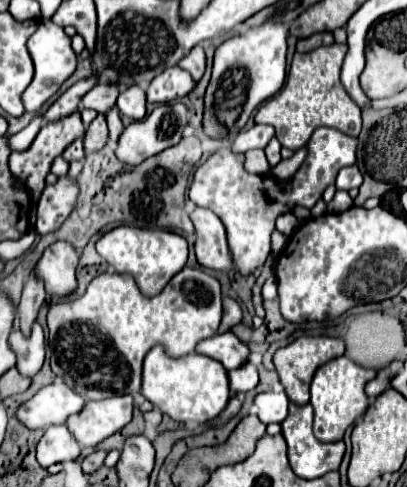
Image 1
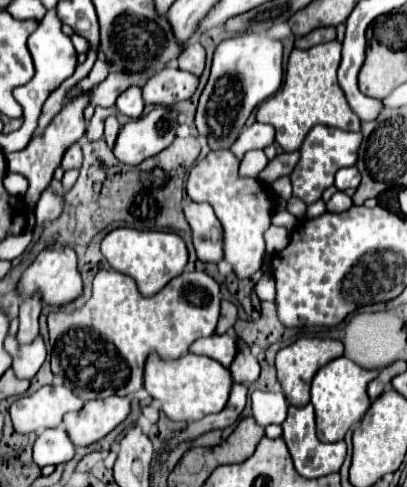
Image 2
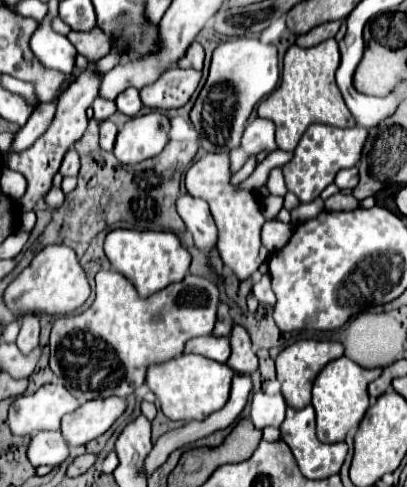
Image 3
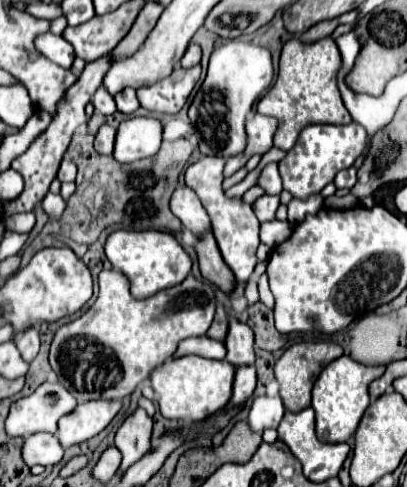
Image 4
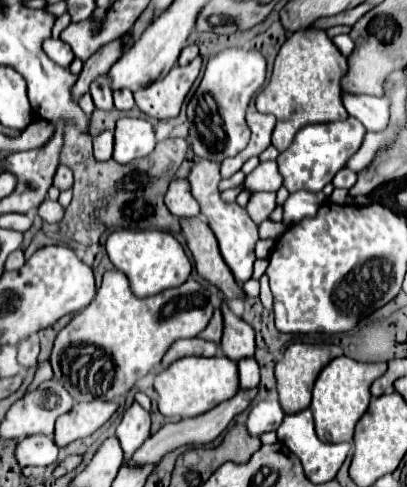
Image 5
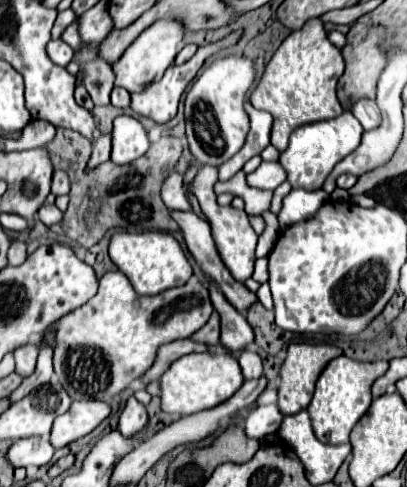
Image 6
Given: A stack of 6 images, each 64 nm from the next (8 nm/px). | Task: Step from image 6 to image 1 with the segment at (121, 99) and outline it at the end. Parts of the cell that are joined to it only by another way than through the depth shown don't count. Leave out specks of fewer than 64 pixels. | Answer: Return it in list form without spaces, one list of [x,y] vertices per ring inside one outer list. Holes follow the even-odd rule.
[[[130,86],[118,96],[116,106],[132,120],[140,120],[146,116],[146,92],[140,86]]]

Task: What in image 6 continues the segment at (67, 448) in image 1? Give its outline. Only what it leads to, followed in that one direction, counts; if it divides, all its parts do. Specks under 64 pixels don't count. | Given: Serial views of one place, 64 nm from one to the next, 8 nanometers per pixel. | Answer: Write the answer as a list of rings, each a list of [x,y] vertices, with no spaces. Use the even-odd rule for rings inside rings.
[[[32,436],[32,438],[16,440],[8,448],[6,458],[14,468],[18,468],[18,466],[28,468],[28,466],[44,466],[44,464],[48,464],[52,460],[52,454],[54,454],[54,448],[46,438]]]

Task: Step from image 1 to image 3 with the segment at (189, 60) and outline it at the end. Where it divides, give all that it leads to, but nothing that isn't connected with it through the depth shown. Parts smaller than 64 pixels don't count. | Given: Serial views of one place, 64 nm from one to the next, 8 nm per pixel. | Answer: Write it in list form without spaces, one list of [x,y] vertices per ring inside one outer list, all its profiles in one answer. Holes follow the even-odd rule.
[[[192,42],[188,52],[184,54],[184,58],[178,62],[180,68],[194,68],[194,70],[202,70],[202,62],[204,62],[204,48],[198,42]]]

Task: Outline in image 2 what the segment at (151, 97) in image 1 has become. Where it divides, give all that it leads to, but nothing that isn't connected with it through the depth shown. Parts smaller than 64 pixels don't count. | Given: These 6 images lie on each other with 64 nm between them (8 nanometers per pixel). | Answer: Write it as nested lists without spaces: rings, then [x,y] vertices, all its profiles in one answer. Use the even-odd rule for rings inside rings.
[[[164,68],[154,74],[142,88],[146,104],[154,106],[172,106],[176,102],[188,100],[198,86],[198,76],[184,72],[180,68]]]

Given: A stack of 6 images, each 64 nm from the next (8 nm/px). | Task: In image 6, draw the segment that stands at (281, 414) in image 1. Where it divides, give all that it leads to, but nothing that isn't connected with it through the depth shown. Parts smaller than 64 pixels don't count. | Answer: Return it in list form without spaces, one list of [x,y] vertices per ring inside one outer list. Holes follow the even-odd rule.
[[[266,404],[266,406],[256,406],[254,410],[250,410],[246,422],[244,422],[244,430],[248,438],[254,440],[264,440],[268,434],[276,432],[282,424],[282,414],[278,410],[276,404]]]

